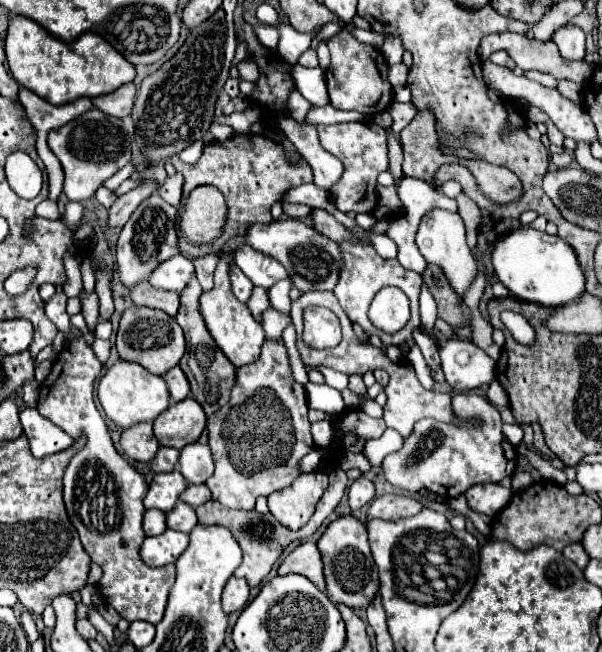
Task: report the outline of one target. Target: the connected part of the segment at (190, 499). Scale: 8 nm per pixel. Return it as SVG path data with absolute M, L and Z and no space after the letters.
M189 485L181 495L179 495L181 501L189 503L191 507L197 507L197 505L203 505L207 501L203 499L211 499L211 491L207 485Z

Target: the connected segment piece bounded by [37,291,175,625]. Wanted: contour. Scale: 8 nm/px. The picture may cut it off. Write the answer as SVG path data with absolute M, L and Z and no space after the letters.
M57 291L47 301L47 317L63 333L63 349L57 355L51 373L43 381L43 399L39 401L37 411L59 425L75 441L85 437L85 445L73 455L65 469L63 499L67 515L77 529L85 551L105 571L97 585L99 595L127 621L143 619L157 625L165 615L169 591L175 583L175 565L149 567L139 555L145 539L143 497L147 493L147 483L145 477L117 453L109 429L95 407L95 379L103 365L83 335L73 335L71 317L67 315L65 305L67 295L63 291Z

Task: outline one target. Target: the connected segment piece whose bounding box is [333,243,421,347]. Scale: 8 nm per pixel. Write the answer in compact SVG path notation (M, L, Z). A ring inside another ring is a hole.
M341 243L339 247L341 247L341 251L343 251L345 267L343 267L343 275L339 275L339 283L337 283L337 287L333 289L333 293L337 295L339 303L345 307L349 319L351 319L353 323L359 323L367 335L379 337L385 347L389 347L389 345L395 345L395 347L405 345L407 339L413 339L413 331L421 327L421 317L419 317L419 287L421 287L421 275L415 273L415 271L405 269L397 259L383 259L373 247L359 245L359 243ZM387 285L393 285L393 287L403 289L403 293L409 297L409 303L411 303L411 319L409 319L409 323L407 323L399 333L395 333L395 335L387 335L387 333L375 329L375 327L371 325L371 321L367 319L367 309L369 309L373 297L379 293L379 289L383 289L383 287L387 287Z

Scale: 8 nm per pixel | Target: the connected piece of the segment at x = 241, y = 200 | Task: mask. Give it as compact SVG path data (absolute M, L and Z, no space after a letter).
M241 133L233 135L227 141L211 141L203 147L203 155L195 165L181 163L177 157L171 157L173 165L177 171L185 177L183 185L183 199L199 187L199 185L213 185L217 187L225 201L227 201L227 225L223 227L223 233L205 245L189 241L183 233L179 235L179 249L185 257L201 257L203 253L221 253L221 247L227 239L239 235L241 227L247 229L251 223L271 223L271 207L277 201L283 201L283 195L301 185L301 183L311 183L311 167L301 159L297 163L291 163L287 159L285 147L277 141L271 141L263 135L253 135L253 133Z

